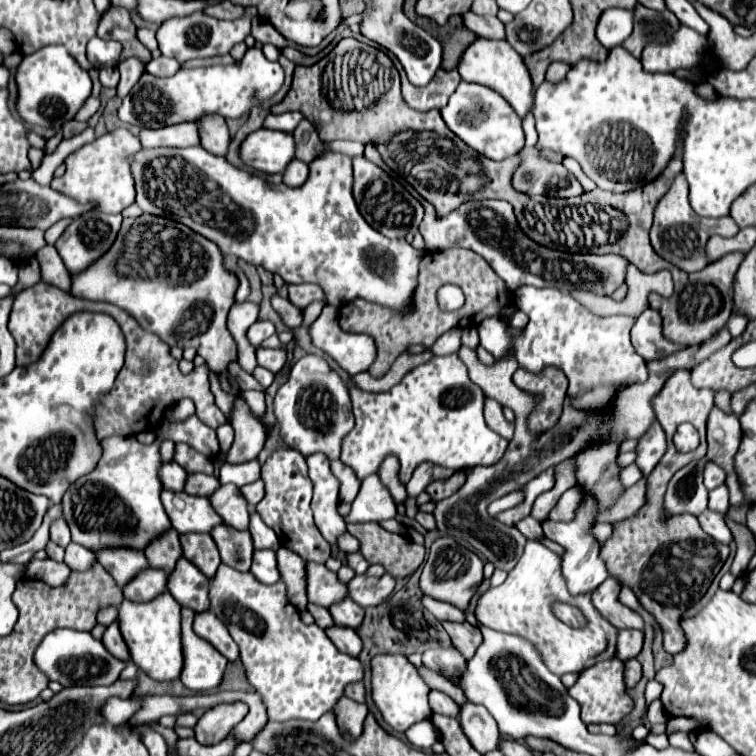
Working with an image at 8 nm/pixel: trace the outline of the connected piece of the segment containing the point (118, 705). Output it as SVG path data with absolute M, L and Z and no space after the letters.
M112 697L108 699L108 703L102 707L102 715L104 719L110 723L110 725L122 725L126 723L136 711L138 711L138 701L134 701L132 697L130 699L118 699L118 697Z

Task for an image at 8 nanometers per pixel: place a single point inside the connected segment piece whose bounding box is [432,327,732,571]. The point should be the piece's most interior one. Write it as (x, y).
(463, 516)

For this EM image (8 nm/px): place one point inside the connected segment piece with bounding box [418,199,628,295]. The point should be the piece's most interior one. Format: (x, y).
(489, 228)

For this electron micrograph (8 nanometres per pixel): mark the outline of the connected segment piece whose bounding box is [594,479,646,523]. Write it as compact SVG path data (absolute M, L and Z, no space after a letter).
M646 479L638 481L634 487L628 487L628 491L622 493L622 497L614 503L614 507L606 511L598 511L594 521L596 523L616 523L620 519L626 519L628 515L634 515L644 503L644 491L646 491Z

